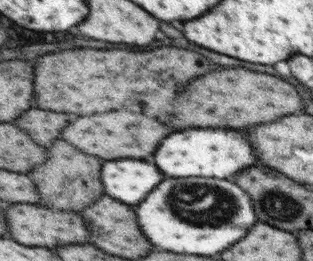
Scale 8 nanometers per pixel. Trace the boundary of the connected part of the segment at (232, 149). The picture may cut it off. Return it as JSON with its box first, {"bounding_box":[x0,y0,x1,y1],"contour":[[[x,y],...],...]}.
{"bounding_box":[152,129,254,180],"contour":[[[186,129],[180,133],[170,133],[158,153],[154,153],[152,163],[162,169],[166,177],[214,177],[214,179],[232,180],[234,173],[242,167],[254,163],[252,149],[236,131],[224,129]]]}

